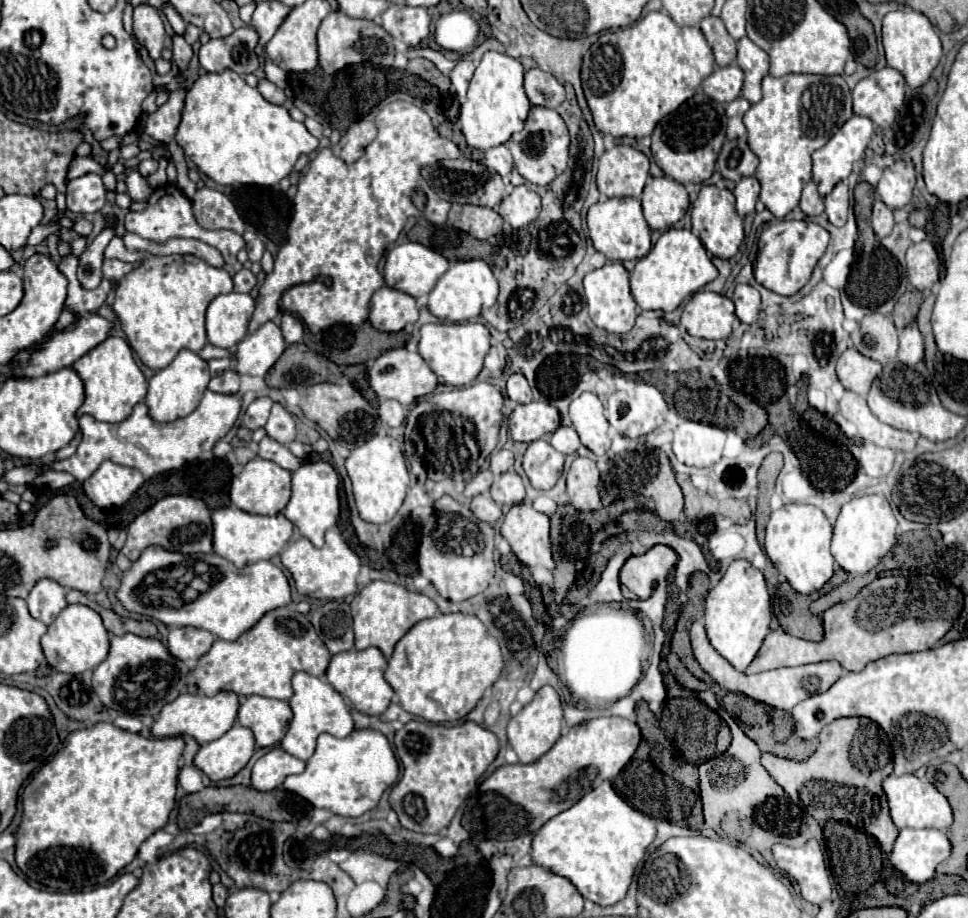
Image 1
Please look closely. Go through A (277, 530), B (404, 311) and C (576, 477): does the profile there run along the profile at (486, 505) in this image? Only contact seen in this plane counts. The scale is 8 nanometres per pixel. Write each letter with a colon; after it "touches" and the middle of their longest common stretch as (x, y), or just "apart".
A: apart
B: apart
C: apart

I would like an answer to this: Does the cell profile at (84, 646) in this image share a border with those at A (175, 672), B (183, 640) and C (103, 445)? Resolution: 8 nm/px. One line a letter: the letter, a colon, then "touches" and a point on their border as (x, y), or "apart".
A: touches (106, 655)
B: apart
C: apart

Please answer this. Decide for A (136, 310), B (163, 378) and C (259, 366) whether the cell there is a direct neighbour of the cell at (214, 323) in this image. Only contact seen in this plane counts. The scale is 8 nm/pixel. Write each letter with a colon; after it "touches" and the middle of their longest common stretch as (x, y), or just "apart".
A: touches (206, 311)
B: apart
C: touches (239, 342)

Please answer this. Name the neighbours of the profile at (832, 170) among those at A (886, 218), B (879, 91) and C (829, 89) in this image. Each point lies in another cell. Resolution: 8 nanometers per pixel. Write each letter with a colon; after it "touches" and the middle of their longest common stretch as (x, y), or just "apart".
A: apart
B: touches (864, 116)
C: touches (824, 145)

